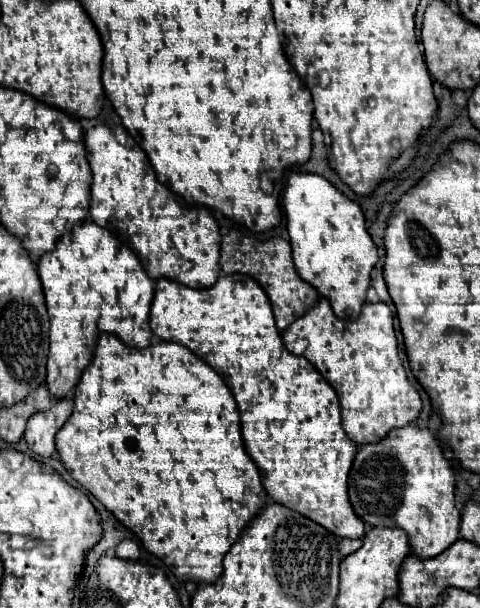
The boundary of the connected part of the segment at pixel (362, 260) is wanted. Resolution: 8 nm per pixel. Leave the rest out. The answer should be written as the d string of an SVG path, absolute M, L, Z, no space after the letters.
M294 172L288 176L282 204L288 220L288 234L296 272L304 282L314 286L326 300L330 300L330 306L340 320L356 320L366 302L366 292L370 288L370 272L378 262L378 250L370 234L366 232L362 208L356 202L348 200L340 190L336 190L326 178L302 172Z

